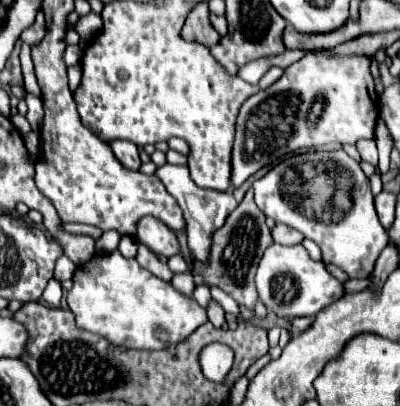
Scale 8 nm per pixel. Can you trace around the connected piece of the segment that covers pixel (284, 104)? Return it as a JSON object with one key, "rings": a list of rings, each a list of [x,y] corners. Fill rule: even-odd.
{"rings":[[[306,53],[300,61],[290,65],[284,75],[268,89],[252,95],[238,115],[236,141],[232,151],[232,187],[240,187],[250,175],[254,175],[264,165],[276,163],[286,153],[304,147],[320,147],[326,143],[350,143],[354,145],[358,139],[372,139],[376,125],[378,101],[372,91],[372,73],[370,73],[370,57],[368,55],[324,55],[324,53]],[[320,101],[320,117],[316,123],[310,123],[312,105]],[[248,133],[256,137],[256,147],[248,147]]]}

